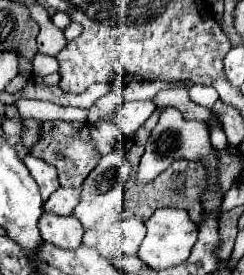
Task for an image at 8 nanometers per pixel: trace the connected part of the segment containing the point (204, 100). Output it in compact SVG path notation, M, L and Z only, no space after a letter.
M186 80L186 83L189 86L190 99L198 105L212 109L215 102L219 99L217 91L214 91L212 87L194 84L189 80Z

